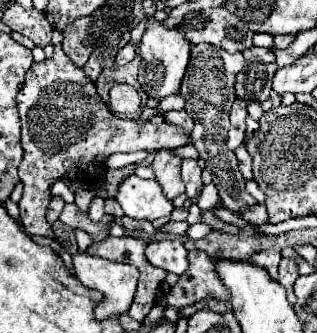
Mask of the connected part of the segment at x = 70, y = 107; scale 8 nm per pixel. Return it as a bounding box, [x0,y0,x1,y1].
[17,46,189,238]

